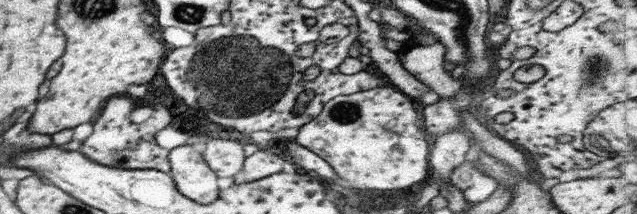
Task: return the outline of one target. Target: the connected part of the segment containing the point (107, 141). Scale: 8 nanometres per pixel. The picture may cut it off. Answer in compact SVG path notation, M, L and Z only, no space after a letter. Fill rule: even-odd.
M125 95L109 97L93 118L92 132L82 140L78 153L101 166L133 170L155 169L168 173L168 151L155 143L153 134L171 123L171 115L161 103L151 101L149 117L143 123L135 123L131 118L135 106L135 101Z

